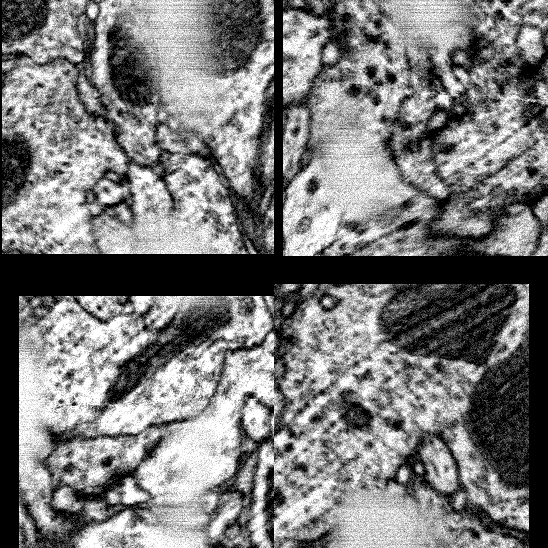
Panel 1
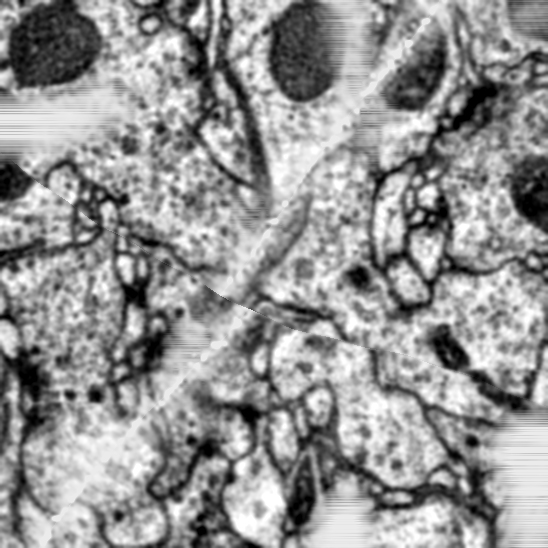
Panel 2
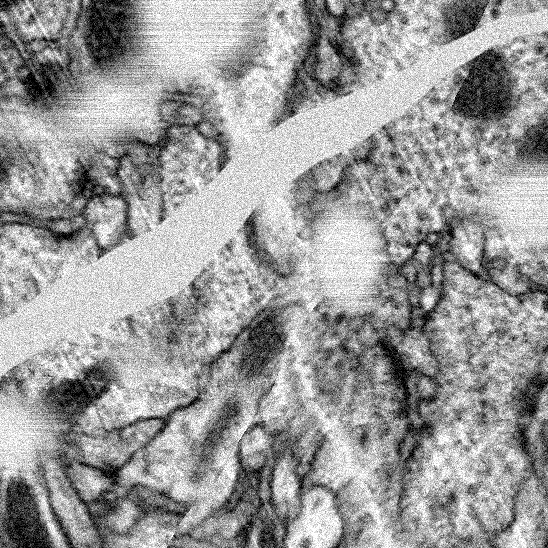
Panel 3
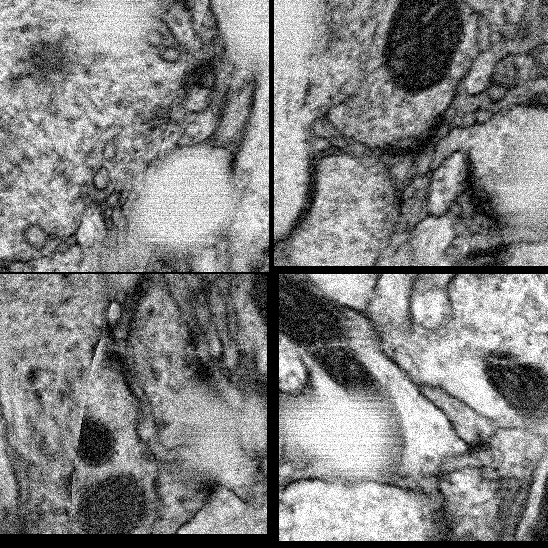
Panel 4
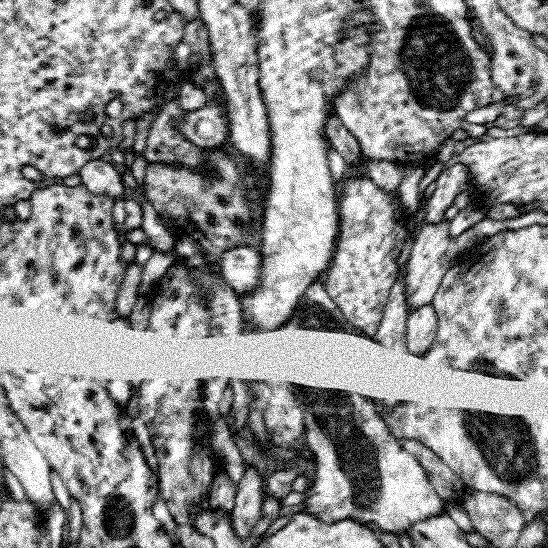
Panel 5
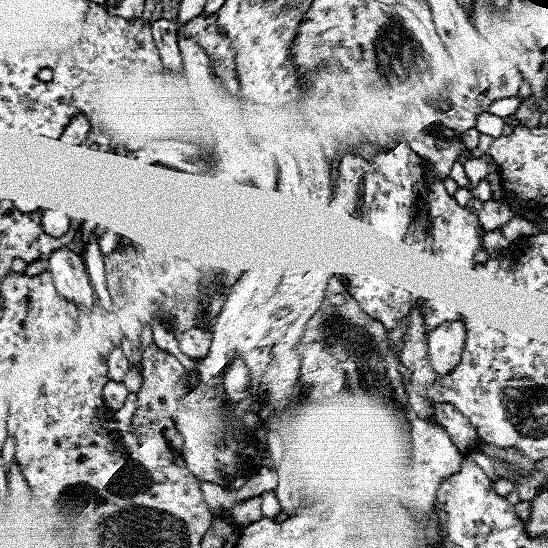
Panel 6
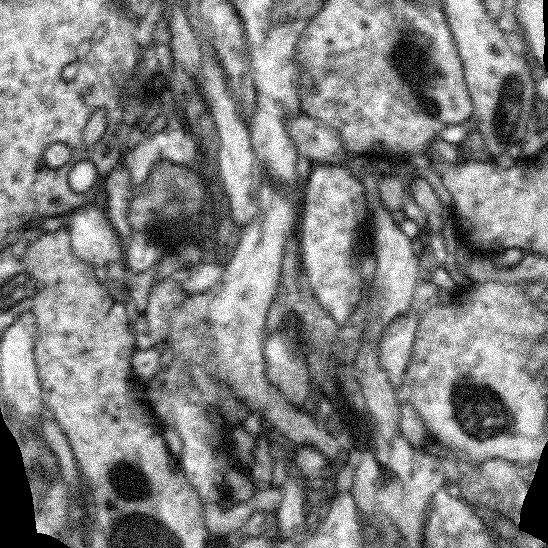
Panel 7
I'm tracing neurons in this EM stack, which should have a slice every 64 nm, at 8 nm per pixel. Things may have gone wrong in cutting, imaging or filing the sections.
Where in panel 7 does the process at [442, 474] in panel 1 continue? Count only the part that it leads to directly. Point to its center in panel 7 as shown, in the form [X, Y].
[94, 241]

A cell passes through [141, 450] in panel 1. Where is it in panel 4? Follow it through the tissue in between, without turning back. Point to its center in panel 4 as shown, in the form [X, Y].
[477, 431]

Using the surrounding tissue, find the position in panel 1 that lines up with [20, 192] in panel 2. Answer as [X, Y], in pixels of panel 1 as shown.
[510, 473]

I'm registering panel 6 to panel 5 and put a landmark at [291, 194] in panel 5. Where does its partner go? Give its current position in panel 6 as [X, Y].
[291, 176]

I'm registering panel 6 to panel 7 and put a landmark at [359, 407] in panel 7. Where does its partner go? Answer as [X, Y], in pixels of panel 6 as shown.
[397, 401]

